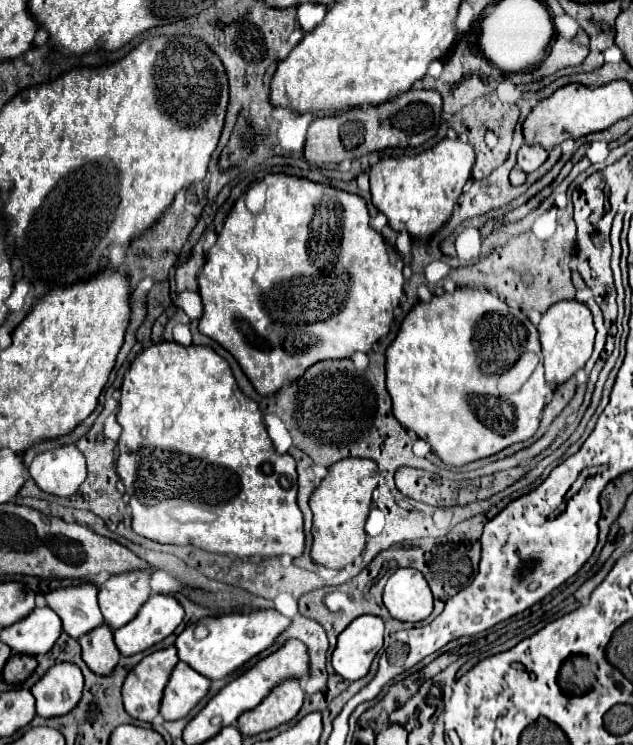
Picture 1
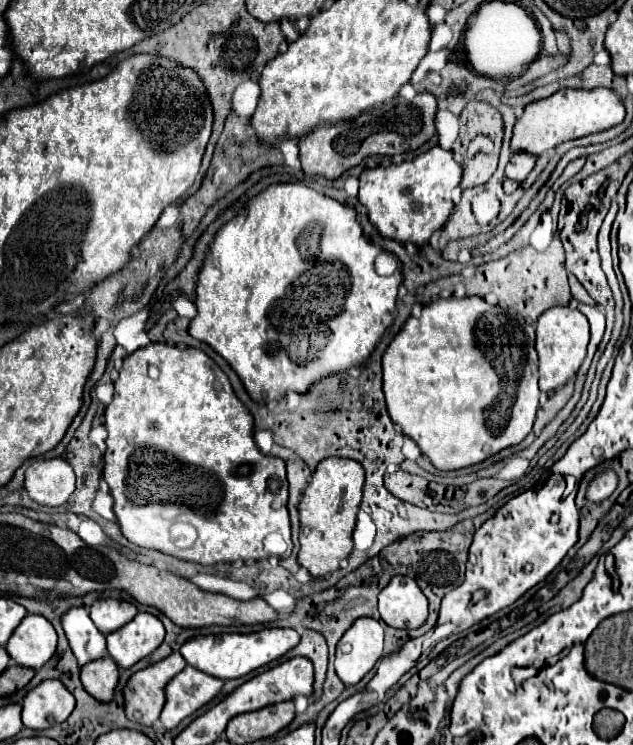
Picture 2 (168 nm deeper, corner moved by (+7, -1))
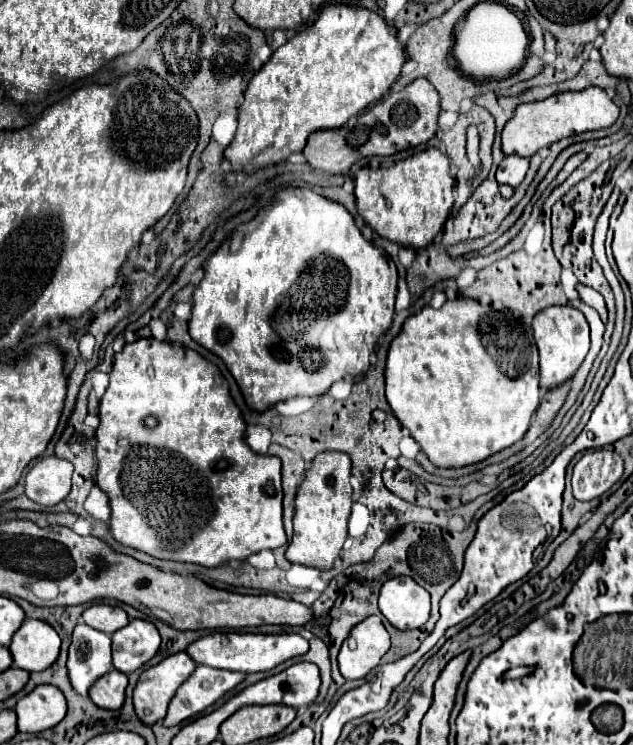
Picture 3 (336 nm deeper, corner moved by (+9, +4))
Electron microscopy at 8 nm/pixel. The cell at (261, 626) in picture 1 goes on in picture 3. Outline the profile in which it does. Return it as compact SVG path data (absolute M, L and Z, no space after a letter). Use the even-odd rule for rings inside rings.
M215 632L207 634L191 646L187 646L187 654L197 662L211 668L223 668L223 670L235 670L235 672L265 672L275 668L277 664L301 656L309 650L309 642L301 634L239 634L239 632Z

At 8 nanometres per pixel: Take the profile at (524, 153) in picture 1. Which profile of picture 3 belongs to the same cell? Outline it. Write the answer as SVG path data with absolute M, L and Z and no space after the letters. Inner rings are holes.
M515 154L505 156L499 170L497 170L497 182L517 188L525 178L527 168L529 168L529 158L519 158Z

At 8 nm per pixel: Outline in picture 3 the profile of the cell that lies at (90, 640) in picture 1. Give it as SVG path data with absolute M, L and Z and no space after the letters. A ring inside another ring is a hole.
M111 668L111 672L103 674L103 678L97 678L91 684L89 698L101 708L117 710L123 706L125 688L127 688L127 676L115 668Z

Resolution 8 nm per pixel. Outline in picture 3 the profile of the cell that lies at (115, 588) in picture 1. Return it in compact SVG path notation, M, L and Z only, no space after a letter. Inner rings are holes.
M93 604L83 612L83 620L85 620L85 624L89 624L95 630L101 630L105 634L113 634L115 630L123 628L129 622L129 616L119 606Z

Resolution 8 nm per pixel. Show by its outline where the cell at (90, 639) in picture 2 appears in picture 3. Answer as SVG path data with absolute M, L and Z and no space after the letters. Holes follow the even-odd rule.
M83 622L73 630L73 640L69 646L69 680L71 686L87 696L93 680L111 670L111 638Z

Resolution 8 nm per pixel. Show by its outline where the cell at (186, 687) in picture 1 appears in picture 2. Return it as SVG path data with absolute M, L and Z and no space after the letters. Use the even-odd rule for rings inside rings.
M187 665L165 689L167 703L161 713L161 723L167 729L175 729L185 717L205 707L221 691L223 683L223 679Z

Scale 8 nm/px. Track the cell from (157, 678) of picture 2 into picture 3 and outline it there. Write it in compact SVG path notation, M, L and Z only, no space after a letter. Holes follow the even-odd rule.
M173 654L161 660L159 664L147 668L133 690L133 706L137 718L151 726L157 720L163 720L167 714L167 704L173 698L181 682L195 670L195 662L183 654Z

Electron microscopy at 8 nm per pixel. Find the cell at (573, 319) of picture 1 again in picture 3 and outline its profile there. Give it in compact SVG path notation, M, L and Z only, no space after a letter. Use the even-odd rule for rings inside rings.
M549 306L547 310L541 310L533 318L533 338L539 348L541 356L541 386L555 388L569 380L577 368L581 366L583 358L589 350L589 326L583 318L583 312L575 310L573 306Z

